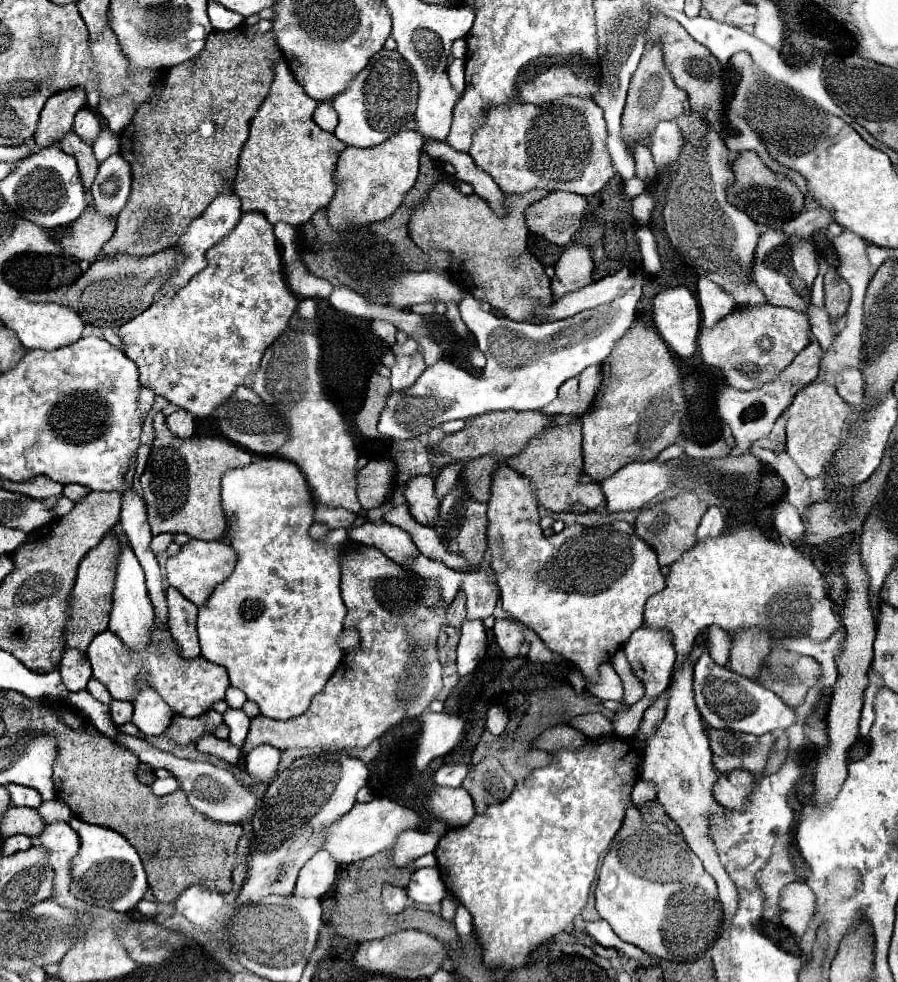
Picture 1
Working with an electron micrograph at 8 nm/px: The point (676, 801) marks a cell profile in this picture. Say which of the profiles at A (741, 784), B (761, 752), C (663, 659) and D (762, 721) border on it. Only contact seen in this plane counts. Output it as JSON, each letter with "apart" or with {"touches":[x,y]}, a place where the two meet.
{"A":{"touches":[713,787]},"B":{"touches":[710,749]},"C":{"touches":[672,678]},"D":{"touches":[694,698]}}

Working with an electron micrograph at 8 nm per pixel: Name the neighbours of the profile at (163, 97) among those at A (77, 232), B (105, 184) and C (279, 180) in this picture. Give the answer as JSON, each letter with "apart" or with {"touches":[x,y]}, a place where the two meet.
{"A":{"touches":[110,236]},"B":{"touches":[130,182]},"C":{"touches":[250,122]}}

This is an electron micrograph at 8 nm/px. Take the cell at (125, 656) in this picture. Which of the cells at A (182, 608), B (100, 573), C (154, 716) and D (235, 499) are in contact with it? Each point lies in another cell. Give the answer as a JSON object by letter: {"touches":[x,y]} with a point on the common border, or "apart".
{"A":{"touches":[177,648]},"B":{"touches":[93,637]},"C":{"touches":[159,694]},"D":{"touches":[219,664]}}

